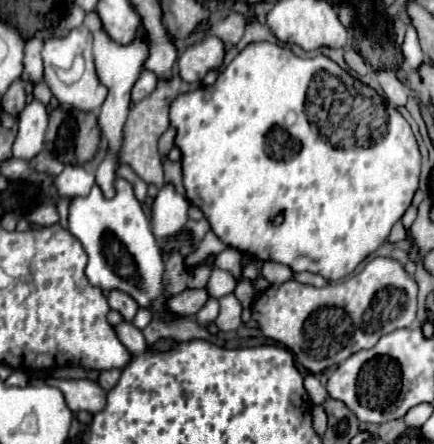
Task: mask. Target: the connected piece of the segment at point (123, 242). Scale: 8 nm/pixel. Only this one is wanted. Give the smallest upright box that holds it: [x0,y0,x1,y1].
[69,177,167,315]

